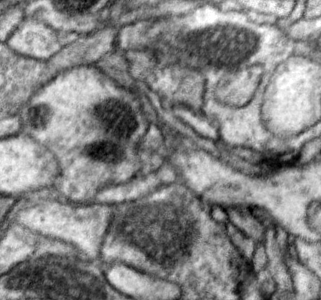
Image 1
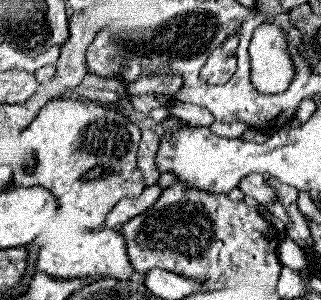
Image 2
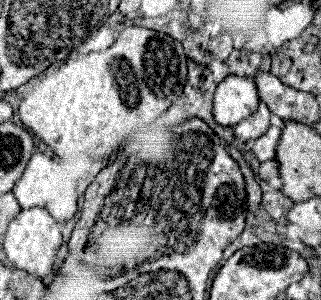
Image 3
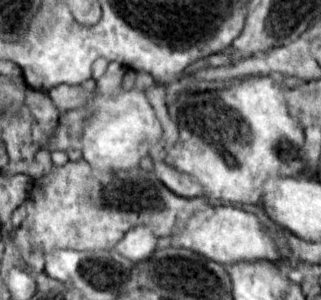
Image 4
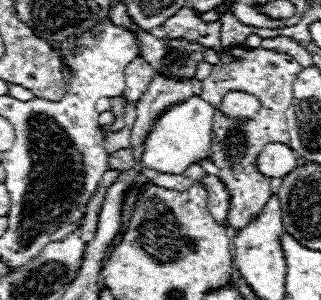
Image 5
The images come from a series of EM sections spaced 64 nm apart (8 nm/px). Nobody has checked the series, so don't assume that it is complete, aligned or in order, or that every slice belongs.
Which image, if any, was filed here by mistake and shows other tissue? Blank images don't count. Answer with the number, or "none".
3

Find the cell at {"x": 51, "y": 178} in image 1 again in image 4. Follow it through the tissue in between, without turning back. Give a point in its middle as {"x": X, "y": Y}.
{"x": 309, "y": 209}

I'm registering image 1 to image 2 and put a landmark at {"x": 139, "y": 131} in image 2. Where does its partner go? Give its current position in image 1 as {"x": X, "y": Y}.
{"x": 146, "y": 124}

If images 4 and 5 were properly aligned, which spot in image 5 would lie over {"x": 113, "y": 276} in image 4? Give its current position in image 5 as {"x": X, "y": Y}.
{"x": 314, "y": 134}

